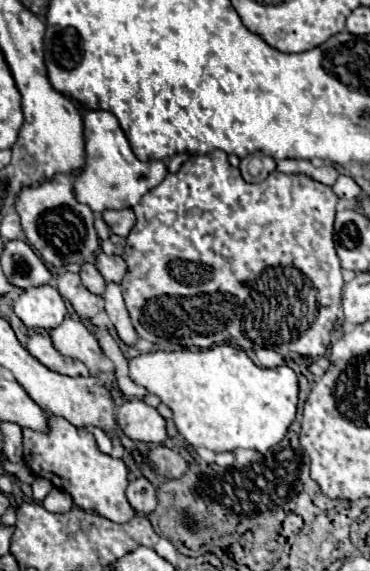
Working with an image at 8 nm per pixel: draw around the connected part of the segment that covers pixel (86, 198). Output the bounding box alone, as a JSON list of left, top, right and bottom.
[74,110,168,212]

